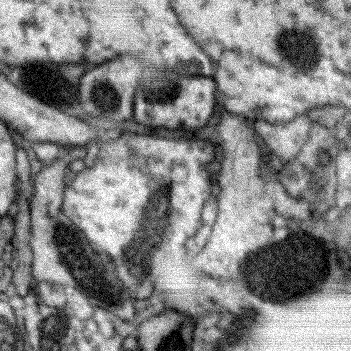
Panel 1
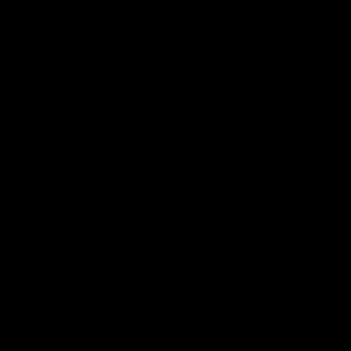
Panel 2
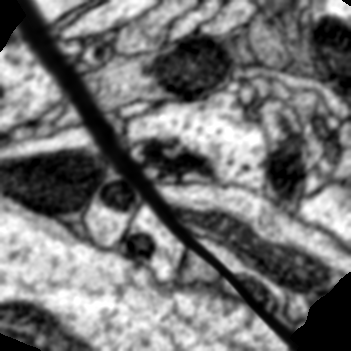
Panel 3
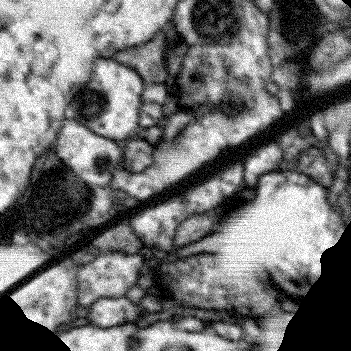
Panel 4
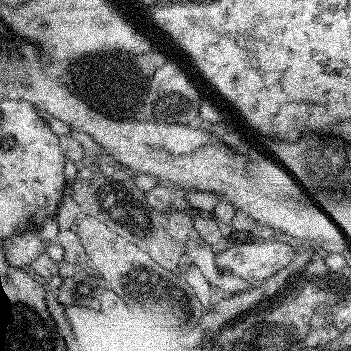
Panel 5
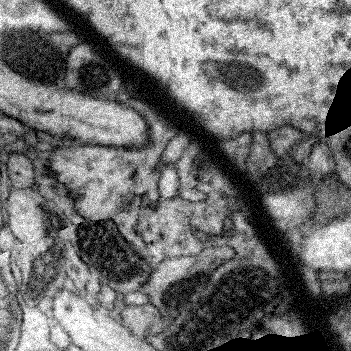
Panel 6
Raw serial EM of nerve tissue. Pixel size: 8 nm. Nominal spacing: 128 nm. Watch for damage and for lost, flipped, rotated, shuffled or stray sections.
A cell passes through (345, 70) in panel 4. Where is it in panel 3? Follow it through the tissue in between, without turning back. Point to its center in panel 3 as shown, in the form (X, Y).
(333, 207)

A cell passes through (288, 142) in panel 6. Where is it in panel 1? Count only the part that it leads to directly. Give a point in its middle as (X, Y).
(329, 117)

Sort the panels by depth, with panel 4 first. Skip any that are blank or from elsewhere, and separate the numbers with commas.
4, 3, 5, 6, 1

